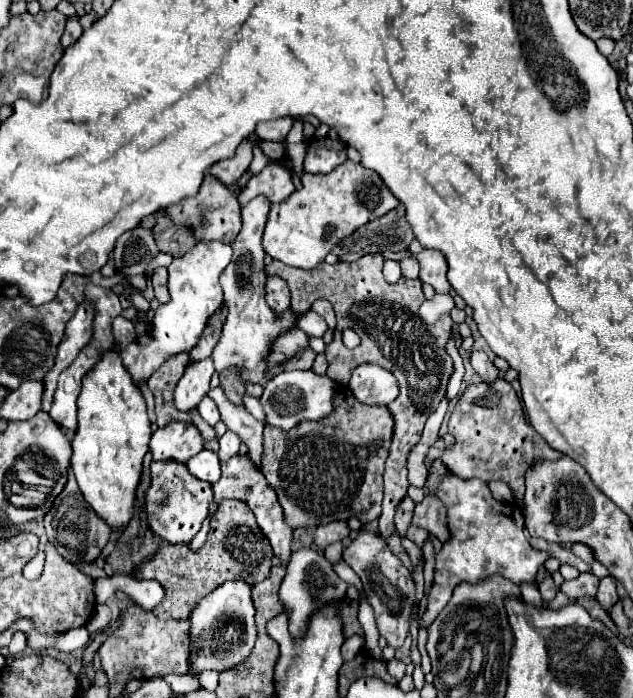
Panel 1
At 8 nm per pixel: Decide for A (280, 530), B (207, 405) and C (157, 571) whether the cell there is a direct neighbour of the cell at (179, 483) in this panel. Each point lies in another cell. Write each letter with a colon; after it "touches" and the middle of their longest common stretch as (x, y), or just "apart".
A: touches (212, 499)
B: apart
C: touches (161, 537)

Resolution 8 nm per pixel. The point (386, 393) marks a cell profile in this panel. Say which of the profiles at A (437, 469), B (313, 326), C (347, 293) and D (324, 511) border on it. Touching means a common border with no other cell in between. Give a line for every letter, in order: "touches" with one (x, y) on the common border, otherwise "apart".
A: apart
B: apart
C: touches (384, 369)
D: touches (361, 401)

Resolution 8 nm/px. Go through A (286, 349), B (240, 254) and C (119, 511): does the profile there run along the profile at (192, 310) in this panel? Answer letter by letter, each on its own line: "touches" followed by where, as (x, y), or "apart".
A: apart
B: touches (222, 272)
C: touches (126, 369)

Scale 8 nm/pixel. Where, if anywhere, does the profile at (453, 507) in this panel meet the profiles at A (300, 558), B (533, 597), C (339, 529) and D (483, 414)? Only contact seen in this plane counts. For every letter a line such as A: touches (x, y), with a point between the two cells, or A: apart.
A: apart
B: touches (527, 582)
C: apart
D: touches (468, 478)

